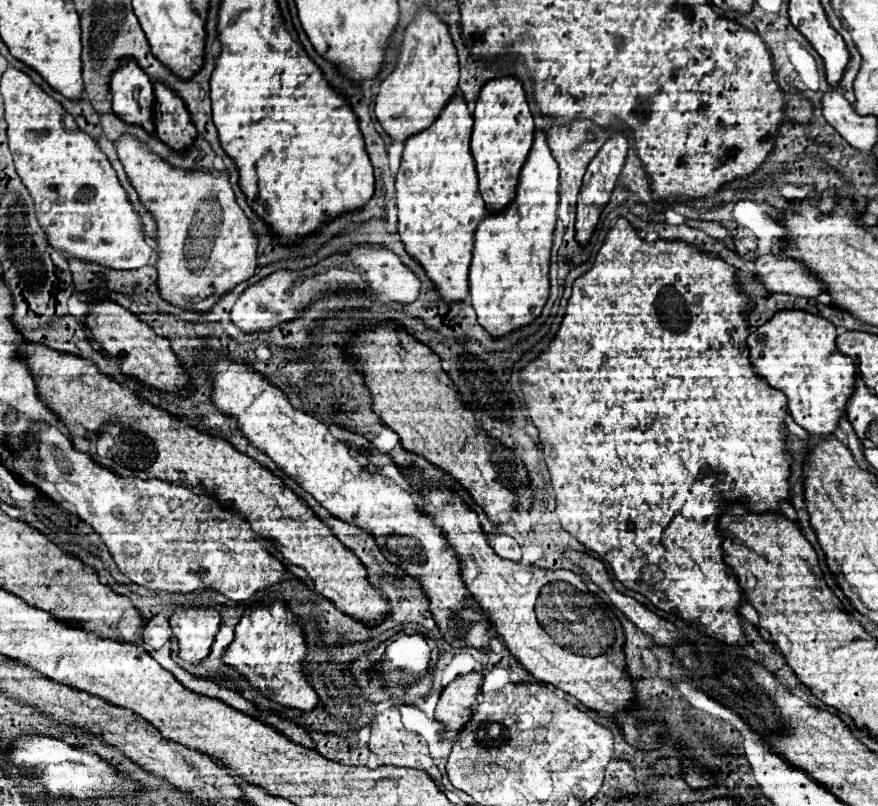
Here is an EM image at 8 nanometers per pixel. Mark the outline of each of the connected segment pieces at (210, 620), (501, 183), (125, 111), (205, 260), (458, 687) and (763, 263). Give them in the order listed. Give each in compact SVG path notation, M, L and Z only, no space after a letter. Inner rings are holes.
M214 606L178 608L170 616L170 626L180 644L180 658L198 664L210 652L220 628L220 614Z
M502 76L488 80L476 100L474 132L472 132L472 156L480 180L480 194L490 212L498 212L512 202L518 172L530 152L534 140L534 118L526 102L526 92L516 76Z
M120 60L116 72L110 76L112 110L124 122L140 124L144 130L154 132L152 106L154 92L148 74L136 64L136 60Z
M126 132L116 140L116 150L128 180L158 222L156 268L164 300L190 308L188 304L194 306L208 296L220 298L254 274L258 240L236 202L228 172L176 168Z
M470 672L458 676L442 690L436 706L436 718L446 724L446 730L458 730L470 720L472 708L478 704L482 678L484 672Z
M768 254L756 258L754 266L756 282L764 284L768 292L784 292L802 298L812 298L824 292L824 284L820 280L814 280L812 274L802 272L802 264L798 264L796 260Z

